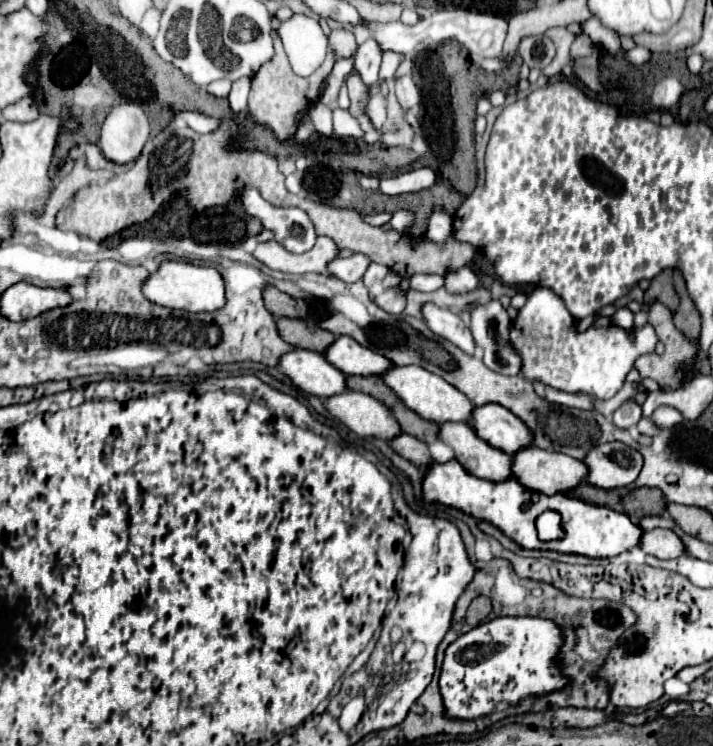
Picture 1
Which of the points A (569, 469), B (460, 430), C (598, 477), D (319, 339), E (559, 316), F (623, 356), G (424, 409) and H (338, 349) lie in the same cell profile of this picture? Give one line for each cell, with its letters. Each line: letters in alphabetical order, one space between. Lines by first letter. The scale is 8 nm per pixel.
A
B
C
D
E F
G
H

